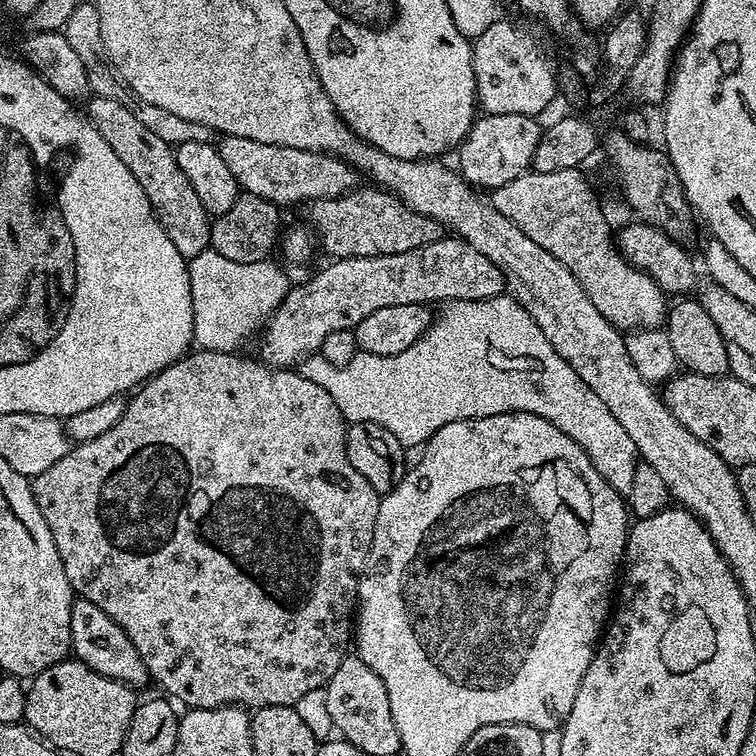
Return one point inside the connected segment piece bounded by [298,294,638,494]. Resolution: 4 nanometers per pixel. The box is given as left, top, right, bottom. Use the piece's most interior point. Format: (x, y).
(478, 358)

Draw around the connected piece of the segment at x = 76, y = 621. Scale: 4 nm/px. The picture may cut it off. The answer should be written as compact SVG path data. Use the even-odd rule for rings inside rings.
M73 599L70 610L70 638L75 659L90 666L90 670L106 678L121 680L123 684L136 690L140 690L144 683L149 683L150 677L142 662L142 654L134 650L134 642L130 642L126 630L122 630L122 626L118 626L118 622L114 622L114 618L106 614L106 610L98 610L94 602Z

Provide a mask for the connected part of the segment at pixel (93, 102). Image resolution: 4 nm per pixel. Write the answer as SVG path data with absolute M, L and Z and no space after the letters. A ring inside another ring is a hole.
M93 95L86 104L88 120L98 130L98 134L106 138L110 150L122 158L126 170L138 178L138 186L146 190L146 198L150 198L150 206L160 219L161 226L174 246L178 246L178 254L191 258L209 251L212 226L208 211L202 206L198 194L194 194L194 186L190 186L186 174L182 174L182 166L178 166L173 145L162 142L158 134L146 130L146 126L138 122L131 107L122 101L115 96Z

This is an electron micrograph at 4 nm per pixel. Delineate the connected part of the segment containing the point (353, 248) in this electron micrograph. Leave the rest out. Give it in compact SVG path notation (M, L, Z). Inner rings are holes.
M357 187L338 198L311 201L307 209L312 219L310 228L319 247L321 244L329 252L329 257L345 260L355 256L374 258L386 254L406 254L406 250L418 250L422 246L430 246L430 242L445 239L445 225L418 214L418 210L406 206L383 187L364 187Z

